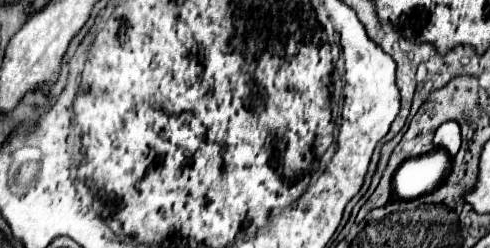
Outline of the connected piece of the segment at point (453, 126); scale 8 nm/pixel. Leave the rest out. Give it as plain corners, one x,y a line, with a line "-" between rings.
445,121
443,125
439,125
439,129
435,131
435,147
445,149
449,155
457,155
459,145
461,145
459,123

